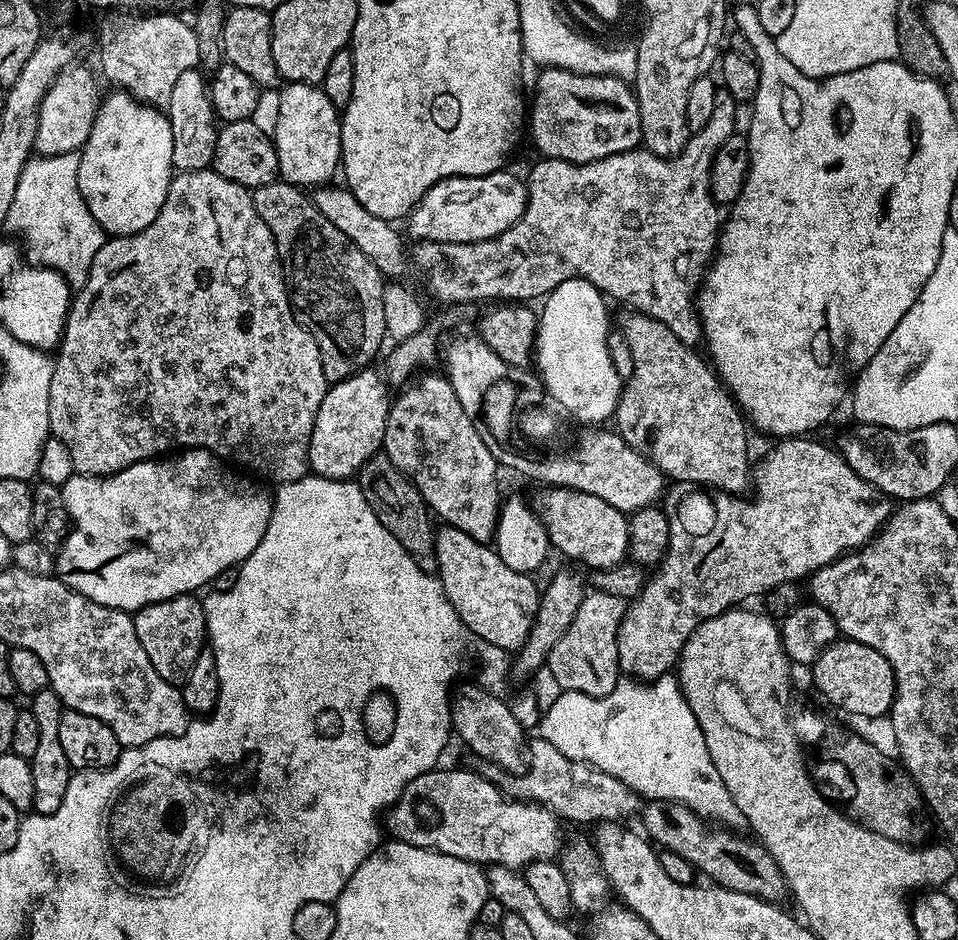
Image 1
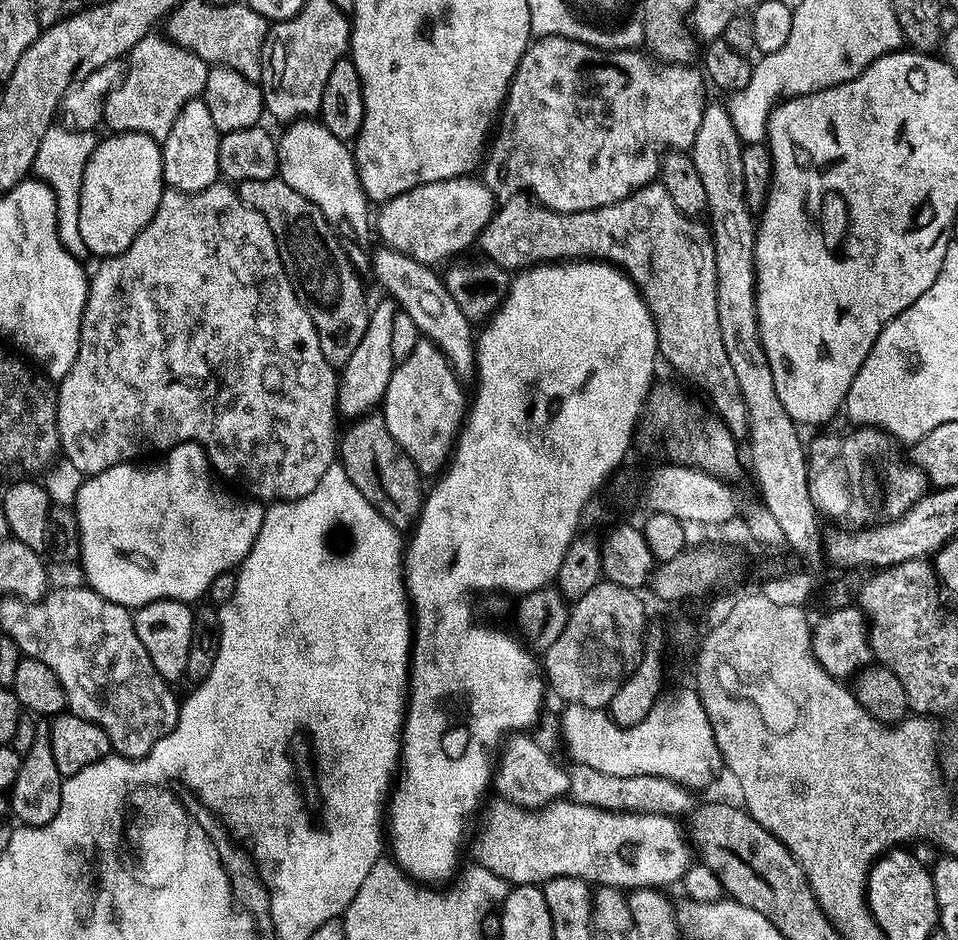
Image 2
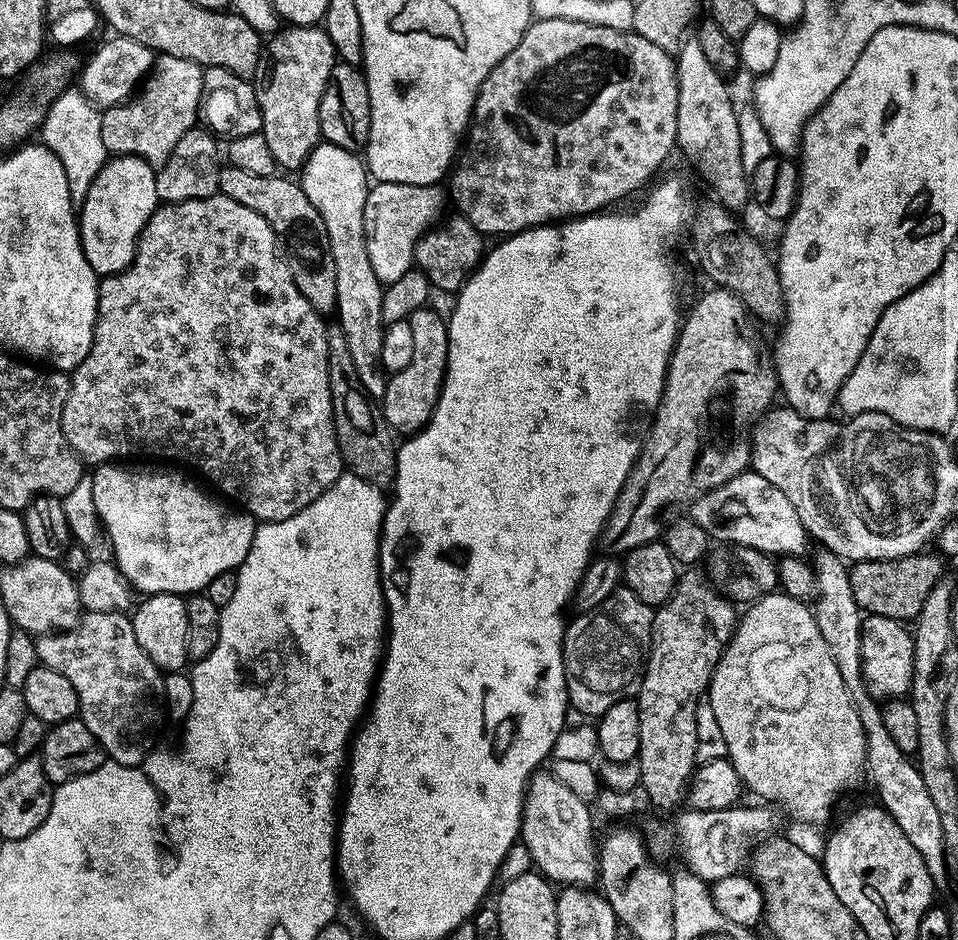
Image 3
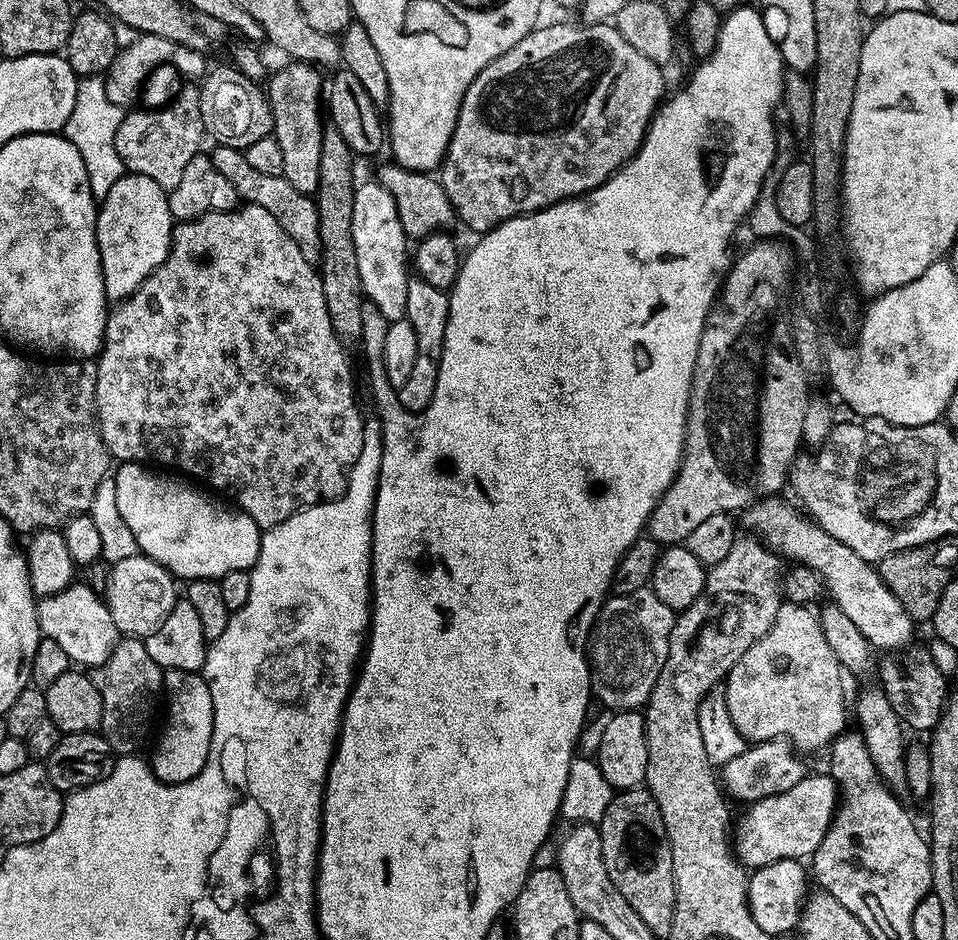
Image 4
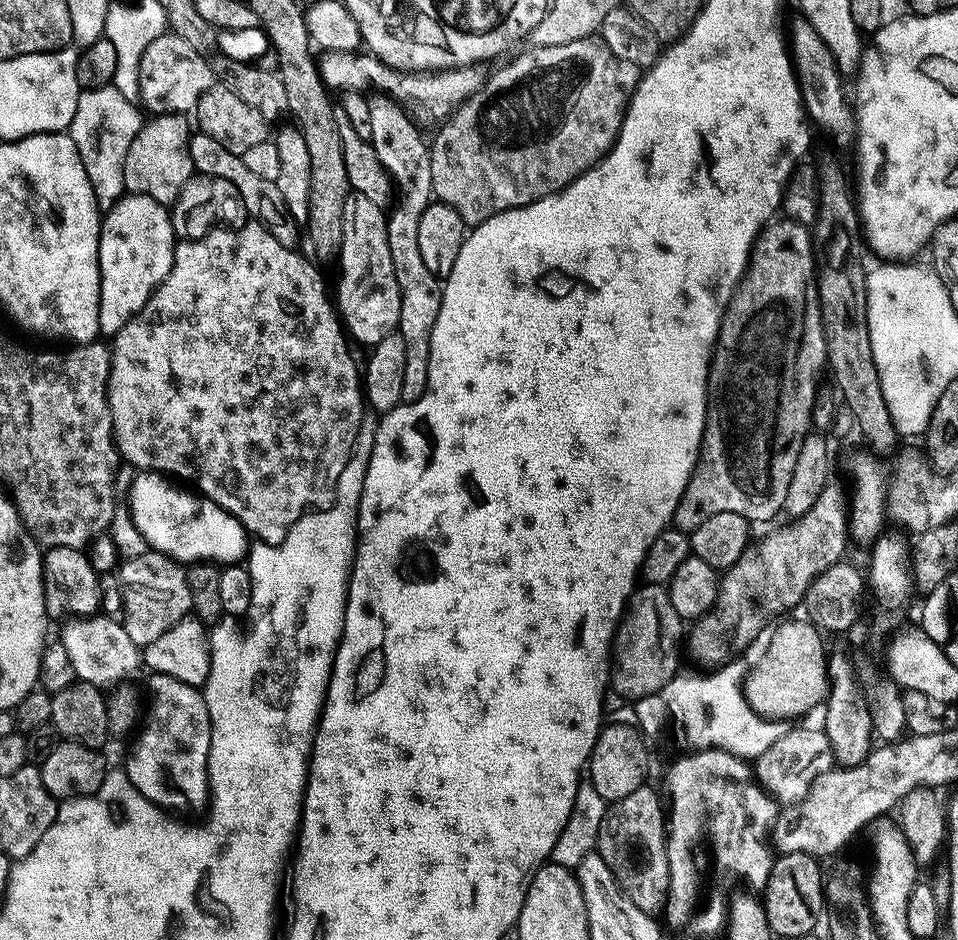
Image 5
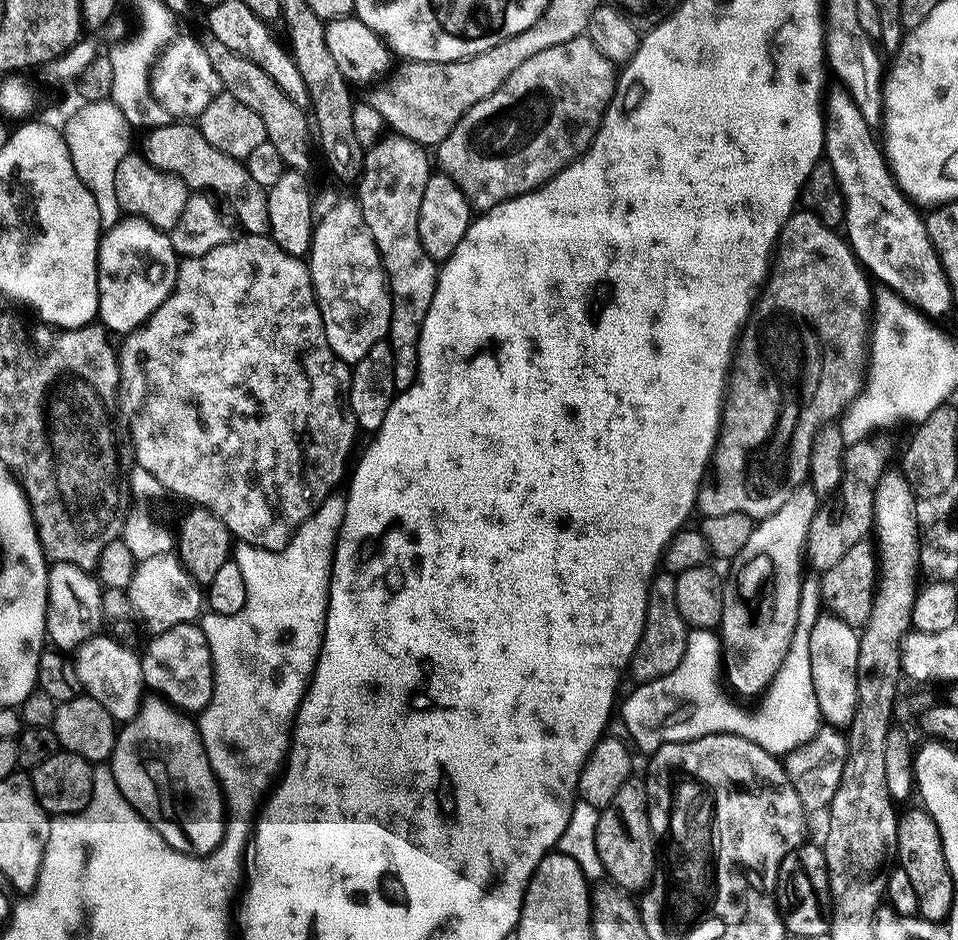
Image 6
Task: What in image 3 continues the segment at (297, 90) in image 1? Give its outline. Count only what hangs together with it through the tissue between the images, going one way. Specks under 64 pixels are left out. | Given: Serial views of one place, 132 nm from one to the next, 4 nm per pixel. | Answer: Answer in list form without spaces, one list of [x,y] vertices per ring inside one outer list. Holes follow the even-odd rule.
[[[327,142],[316,145],[300,169],[298,183],[318,210],[326,226],[330,254],[334,258],[334,283],[338,285],[335,319],[345,335],[358,379],[370,397],[379,397],[388,385],[388,376],[380,367],[385,323],[382,318],[382,294],[385,285],[374,274],[366,254],[365,202],[368,197],[367,167],[355,152]]]

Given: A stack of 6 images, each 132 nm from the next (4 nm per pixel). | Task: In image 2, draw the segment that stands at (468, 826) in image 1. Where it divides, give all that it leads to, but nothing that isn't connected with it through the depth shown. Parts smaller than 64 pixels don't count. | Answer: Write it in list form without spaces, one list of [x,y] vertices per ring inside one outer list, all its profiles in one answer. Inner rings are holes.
[[[496,798],[483,809],[482,819],[470,840],[475,863],[506,878],[509,885],[535,884],[543,886],[550,878],[582,878],[589,885],[602,888],[635,890],[637,888],[667,889],[667,884],[679,885],[686,870],[694,862],[694,849],[679,819],[662,814],[611,812],[580,804],[571,798],[553,800],[544,808],[519,808],[511,801]]]

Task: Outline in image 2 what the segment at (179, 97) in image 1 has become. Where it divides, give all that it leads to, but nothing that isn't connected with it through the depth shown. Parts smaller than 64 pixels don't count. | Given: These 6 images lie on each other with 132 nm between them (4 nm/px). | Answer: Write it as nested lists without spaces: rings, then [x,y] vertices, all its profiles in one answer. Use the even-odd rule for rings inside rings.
[[[202,98],[186,102],[174,118],[174,126],[170,126],[170,134],[162,142],[162,170],[164,182],[168,188],[179,192],[197,192],[206,190],[211,184],[221,179],[218,166],[218,146],[221,132],[214,126],[214,118],[210,118],[210,110]]]

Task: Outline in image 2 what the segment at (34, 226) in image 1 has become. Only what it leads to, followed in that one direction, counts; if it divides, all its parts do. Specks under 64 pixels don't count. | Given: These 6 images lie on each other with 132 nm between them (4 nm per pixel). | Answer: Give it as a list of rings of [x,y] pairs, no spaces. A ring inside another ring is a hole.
[[[53,126],[42,134],[42,146],[38,146],[38,154],[32,163],[35,179],[42,181],[50,190],[54,190],[56,213],[58,214],[58,234],[62,238],[62,246],[70,250],[77,258],[89,255],[86,242],[82,242],[82,230],[78,230],[78,206],[82,194],[82,174],[86,170],[86,162],[98,143],[97,133],[83,128],[71,126]]]

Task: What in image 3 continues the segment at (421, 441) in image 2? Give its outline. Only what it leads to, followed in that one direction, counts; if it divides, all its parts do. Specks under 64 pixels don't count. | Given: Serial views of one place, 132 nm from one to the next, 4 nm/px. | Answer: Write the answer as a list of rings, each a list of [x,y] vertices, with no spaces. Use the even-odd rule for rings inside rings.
[[[425,306],[411,312],[407,320],[414,341],[414,355],[401,372],[388,376],[388,385],[382,393],[384,420],[396,434],[411,434],[426,427],[440,397],[440,387],[444,385],[444,373],[448,371],[447,319],[439,316],[432,306]]]

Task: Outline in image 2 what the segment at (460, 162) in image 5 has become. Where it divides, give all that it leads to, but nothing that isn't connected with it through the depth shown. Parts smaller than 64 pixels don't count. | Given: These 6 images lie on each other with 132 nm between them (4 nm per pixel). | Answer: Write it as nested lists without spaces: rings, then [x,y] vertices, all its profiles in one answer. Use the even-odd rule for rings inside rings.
[[[542,36],[533,39],[518,62],[516,73],[508,87],[504,107],[498,116],[498,127],[487,145],[486,155],[482,160],[483,182],[497,198],[531,194],[536,203],[555,212],[581,212],[610,206],[650,182],[649,177],[644,176],[644,168],[655,169],[658,164],[658,154],[665,150],[691,149],[698,135],[706,105],[704,88],[706,89],[706,77],[699,67],[692,64],[666,64],[643,51],[630,48],[607,52],[561,36]]]

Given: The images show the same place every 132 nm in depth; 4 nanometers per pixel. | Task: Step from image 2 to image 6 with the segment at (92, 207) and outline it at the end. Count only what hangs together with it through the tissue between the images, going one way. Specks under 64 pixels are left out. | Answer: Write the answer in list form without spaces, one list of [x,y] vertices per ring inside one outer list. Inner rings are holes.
[[[121,218],[101,235],[98,250],[99,323],[109,333],[127,334],[143,326],[176,288],[178,257],[167,231],[139,218]]]

